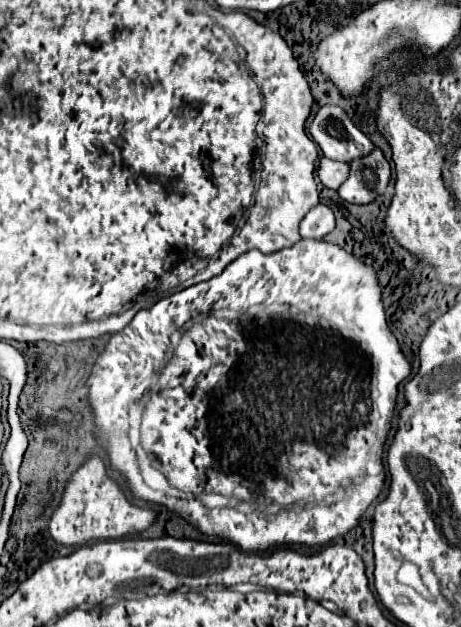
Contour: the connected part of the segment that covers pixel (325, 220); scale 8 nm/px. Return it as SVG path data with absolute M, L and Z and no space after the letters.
M318 203L300 221L300 235L304 239L322 239L334 229L334 213L330 207Z

